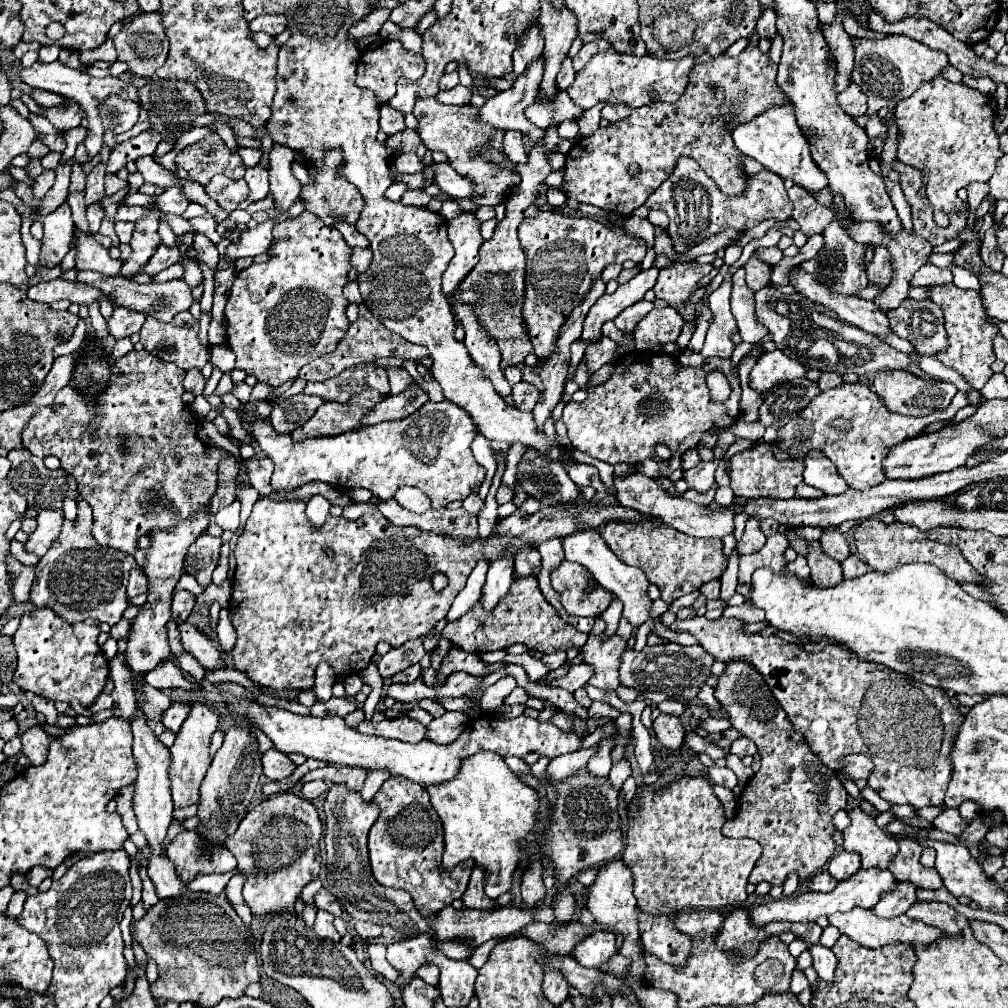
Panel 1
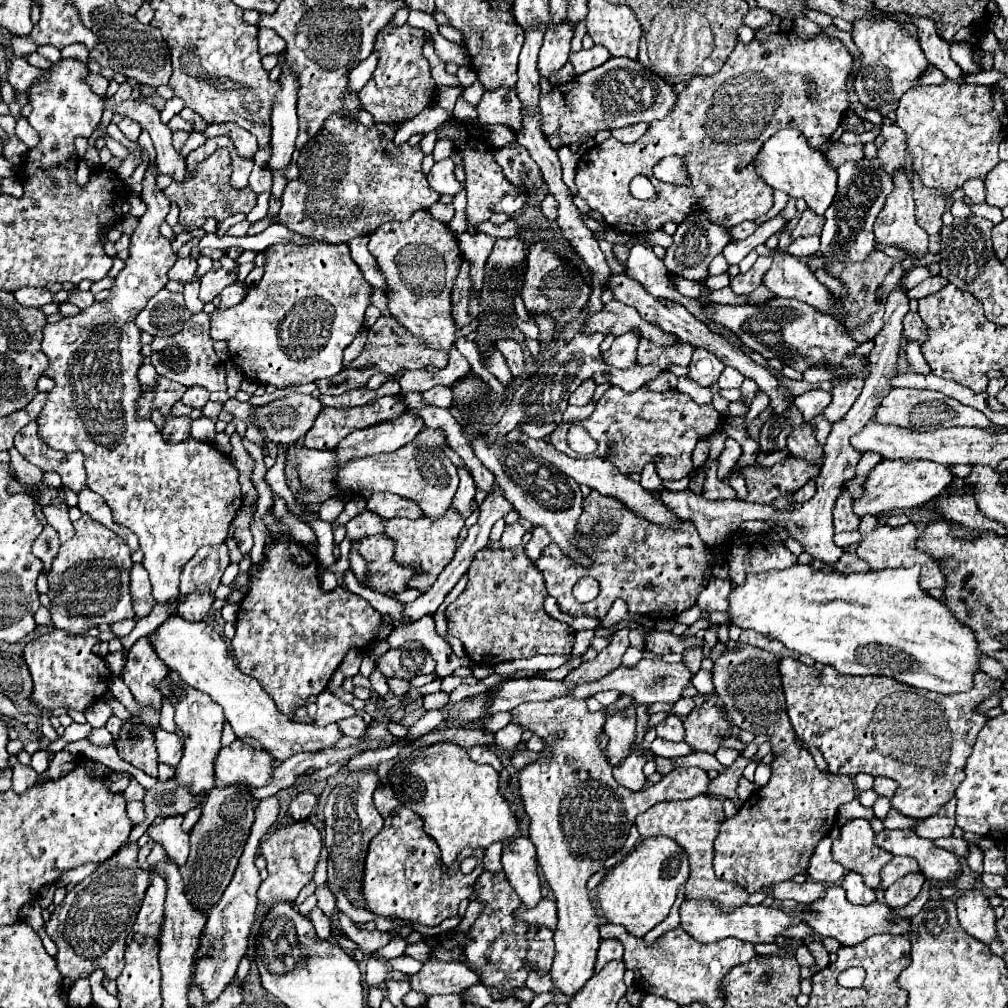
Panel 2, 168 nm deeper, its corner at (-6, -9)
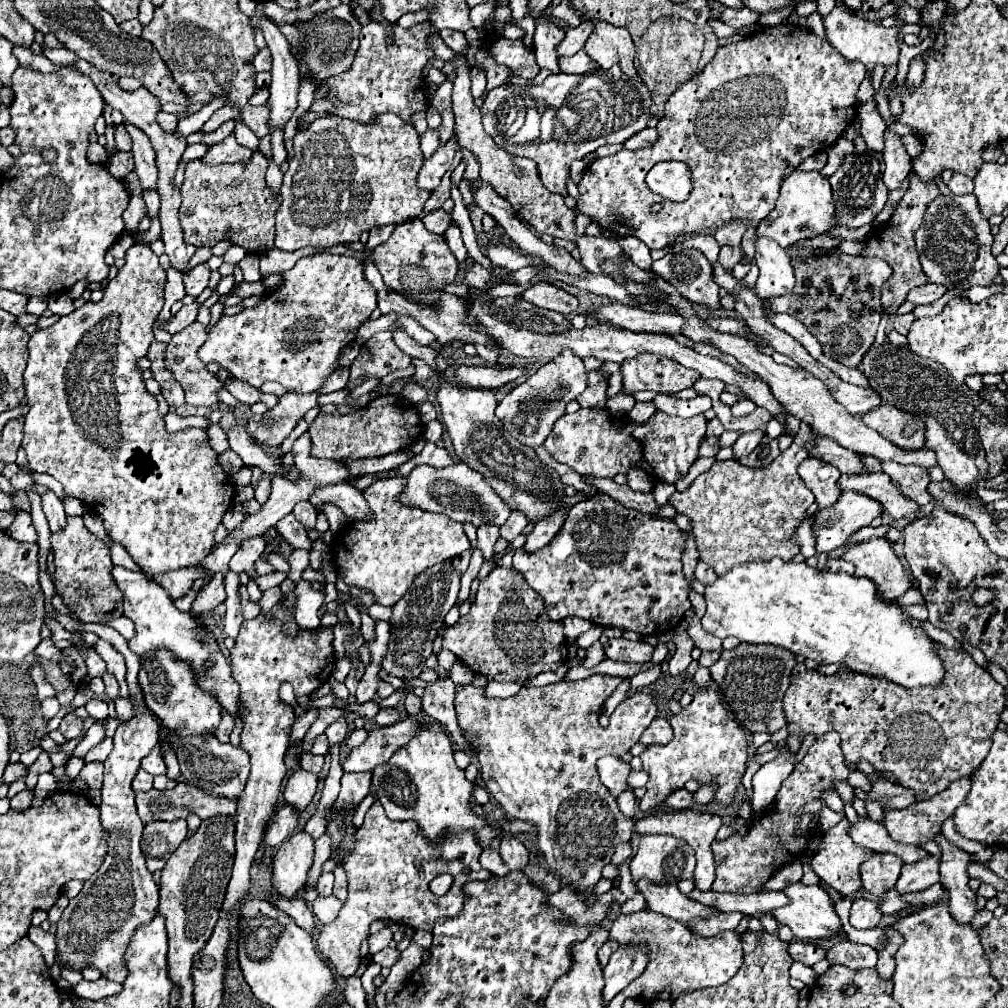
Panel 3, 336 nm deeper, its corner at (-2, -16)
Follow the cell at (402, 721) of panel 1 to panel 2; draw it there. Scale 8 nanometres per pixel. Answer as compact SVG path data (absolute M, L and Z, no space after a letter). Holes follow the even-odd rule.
M353 715L353 717L349 717L349 719L339 721L339 727L341 727L341 731L343 731L345 735L355 737L355 739L363 739L365 733L367 733L367 725L365 725L365 721L363 721L359 715Z

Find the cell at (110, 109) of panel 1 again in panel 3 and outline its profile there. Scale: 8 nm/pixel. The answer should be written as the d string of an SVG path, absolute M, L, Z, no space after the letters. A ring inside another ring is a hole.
M123 124L115 126L115 144L117 144L117 150L123 150L123 152L131 150L131 136L127 134Z

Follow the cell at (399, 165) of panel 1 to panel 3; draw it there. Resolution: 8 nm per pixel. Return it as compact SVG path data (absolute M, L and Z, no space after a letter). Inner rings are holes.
M431 128L425 134L421 134L419 140L421 140L421 152L423 152L425 158L429 158L439 148L439 144L441 144L437 130L431 130Z

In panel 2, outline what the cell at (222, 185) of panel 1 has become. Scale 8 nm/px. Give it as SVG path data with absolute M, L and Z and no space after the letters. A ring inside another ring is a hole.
M221 147L197 165L195 177L187 175L187 179L183 183L179 183L179 185L171 183L165 189L165 195L169 201L179 203L179 209L181 209L179 223L183 223L187 229L197 229L203 225L203 221L207 217L215 217L217 221L223 221L235 213L249 213L255 207L257 195L251 191L251 187L233 189L229 185L229 177L231 177L231 159L229 159L227 149Z

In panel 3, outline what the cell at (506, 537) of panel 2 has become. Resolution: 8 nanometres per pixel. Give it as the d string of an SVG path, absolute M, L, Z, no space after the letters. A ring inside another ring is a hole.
M511 512L507 522L501 526L501 538L511 542L515 536L519 536L523 532L523 528L527 524L529 524L529 520L527 520L527 516L523 516L523 512Z

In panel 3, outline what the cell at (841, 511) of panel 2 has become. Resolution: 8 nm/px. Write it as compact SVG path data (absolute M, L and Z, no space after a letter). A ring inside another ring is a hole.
M815 458L803 460L803 464L799 464L799 478L815 494L815 502L819 508L827 508L837 502L841 494L837 486L839 476L841 472L835 466L823 464L821 460Z

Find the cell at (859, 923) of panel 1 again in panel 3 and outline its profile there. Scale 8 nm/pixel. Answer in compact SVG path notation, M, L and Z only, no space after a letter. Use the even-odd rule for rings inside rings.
M795 882L795 884L787 884L783 888L783 892L787 894L789 904L785 904L785 908L777 908L773 912L773 918L779 924L789 926L791 932L799 940L817 940L817 938L829 940L829 938L833 938L841 930L841 920L835 914L833 900L829 898L829 894L821 886L805 886L801 882Z

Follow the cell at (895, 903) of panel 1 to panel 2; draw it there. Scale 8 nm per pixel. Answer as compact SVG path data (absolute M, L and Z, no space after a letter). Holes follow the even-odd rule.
M913 873L913 875L907 875L907 877L899 879L895 885L885 889L885 903L893 909L911 903L917 897L923 881L925 881L923 873Z

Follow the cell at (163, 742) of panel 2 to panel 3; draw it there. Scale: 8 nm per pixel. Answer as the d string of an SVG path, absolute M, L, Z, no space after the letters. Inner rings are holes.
M155 748L155 752L149 752L149 756L143 760L141 768L153 776L165 774L165 762L163 762L163 756L157 752L157 748Z

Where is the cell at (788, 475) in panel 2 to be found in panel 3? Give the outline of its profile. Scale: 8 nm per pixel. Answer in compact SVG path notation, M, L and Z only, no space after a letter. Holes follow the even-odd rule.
M801 422L793 444L769 466L749 468L735 460L715 462L685 492L675 492L669 498L679 514L689 516L697 550L718 576L741 562L767 561L773 556L789 562L799 554L799 544L793 542L793 534L805 520L805 512L815 502L815 496L803 486L797 466L809 458L805 444L811 440L811 426Z

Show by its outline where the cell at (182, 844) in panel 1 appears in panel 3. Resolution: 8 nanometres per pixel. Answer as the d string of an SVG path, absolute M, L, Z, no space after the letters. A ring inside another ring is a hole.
M153 820L145 824L143 838L141 838L141 852L145 858L153 858L151 872L157 872L165 866L169 856L179 848L179 844L187 838L187 824L185 820Z

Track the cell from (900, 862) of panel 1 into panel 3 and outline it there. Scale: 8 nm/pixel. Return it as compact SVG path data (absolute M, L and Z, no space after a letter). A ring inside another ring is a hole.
M875 854L861 868L861 884L873 896L881 896L891 890L899 878L903 862L893 854Z

